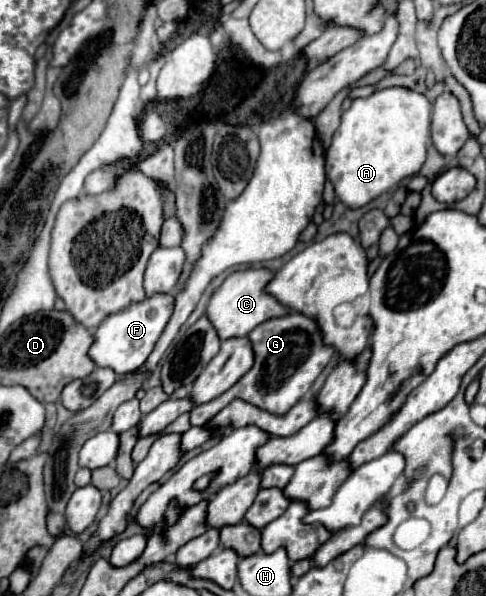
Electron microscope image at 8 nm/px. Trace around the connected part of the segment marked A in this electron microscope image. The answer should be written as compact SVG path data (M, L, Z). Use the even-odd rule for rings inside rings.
M407 87L379 89L365 99L355 99L341 115L341 125L333 133L325 155L325 171L333 183L335 197L357 209L395 189L401 179L417 175L427 155L429 123L431 103L423 93Z

